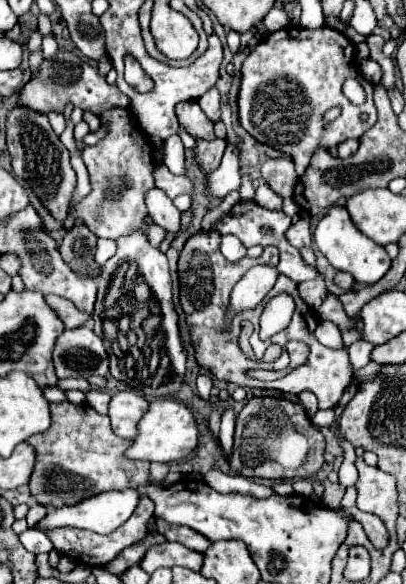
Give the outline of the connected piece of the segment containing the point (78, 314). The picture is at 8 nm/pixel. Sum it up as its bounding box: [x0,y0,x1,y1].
[45,296,91,328]

